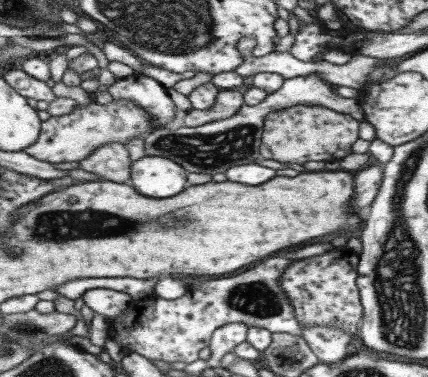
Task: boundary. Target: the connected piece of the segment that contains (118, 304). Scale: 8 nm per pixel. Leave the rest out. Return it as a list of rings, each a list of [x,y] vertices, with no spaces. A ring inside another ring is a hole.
[[[89,289],[81,299],[92,311],[101,314],[106,319],[120,317],[126,309],[130,309],[132,297],[130,294],[113,289]]]

